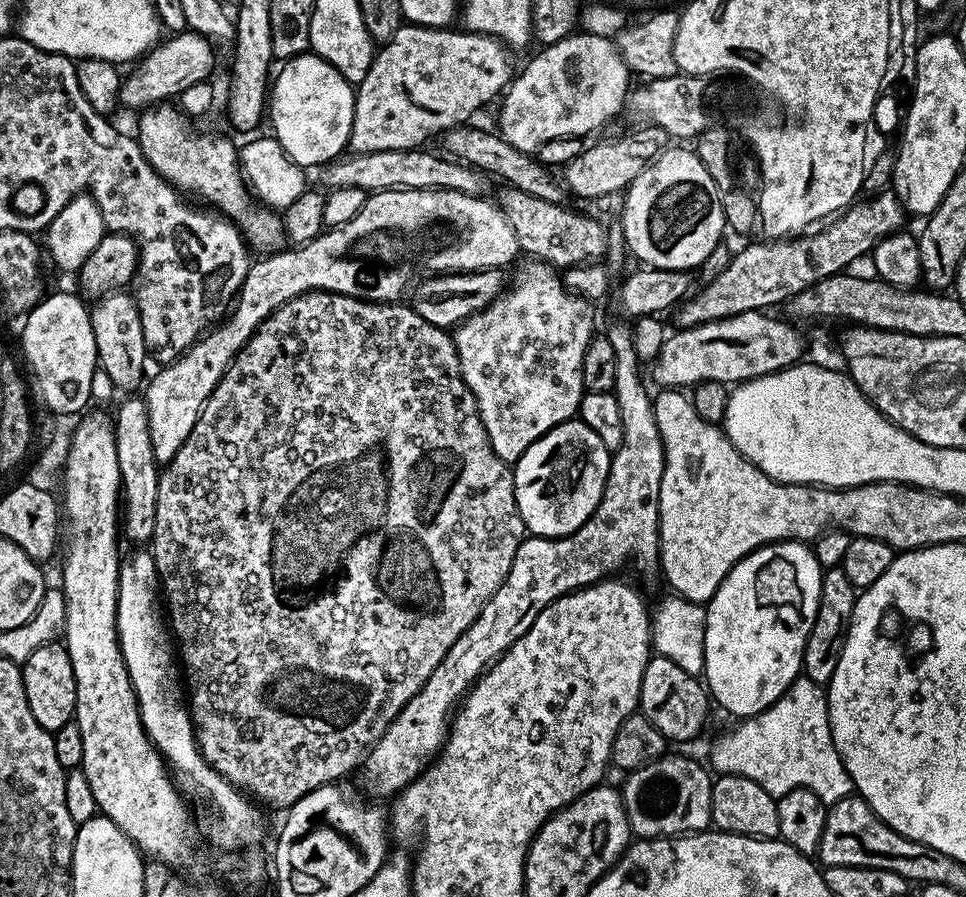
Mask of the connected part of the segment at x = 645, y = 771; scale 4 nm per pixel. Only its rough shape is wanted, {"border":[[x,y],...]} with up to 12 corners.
{"border":[[659,756],[623,777],[633,837],[712,824],[709,769]]}

